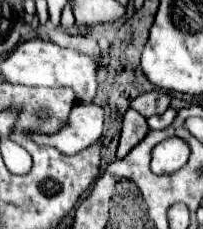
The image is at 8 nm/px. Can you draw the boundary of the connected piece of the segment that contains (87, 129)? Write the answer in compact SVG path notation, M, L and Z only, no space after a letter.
M76 103L71 110L67 125L58 133L42 135L38 131L32 131L30 137L38 145L50 145L64 155L76 155L100 139L102 125L104 125L102 107L94 103L90 105Z

